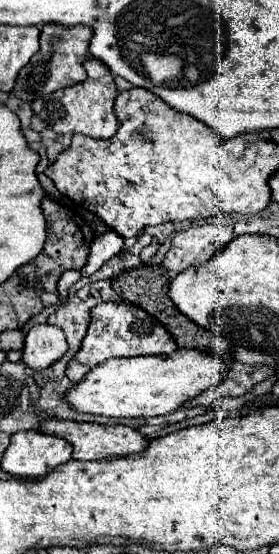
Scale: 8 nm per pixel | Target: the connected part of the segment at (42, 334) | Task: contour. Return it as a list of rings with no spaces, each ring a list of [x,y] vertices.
[[[34,325],[24,339],[22,361],[30,369],[46,369],[68,351],[66,337],[56,325]]]

